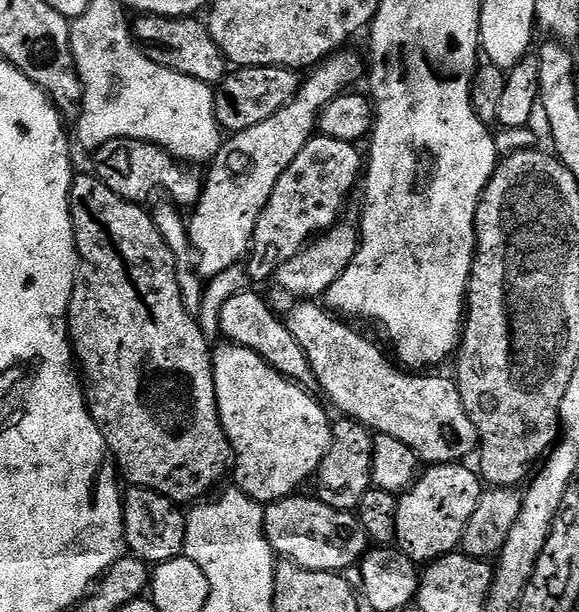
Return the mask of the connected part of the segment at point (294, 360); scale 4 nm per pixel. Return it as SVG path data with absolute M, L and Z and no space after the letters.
M234 292L222 304L218 312L218 328L223 332L225 339L232 344L239 344L264 358L280 374L284 374L289 380L294 380L301 388L307 390L315 387L312 366L300 350L296 338L288 330L285 319L278 316L270 309L270 304L258 292Z

